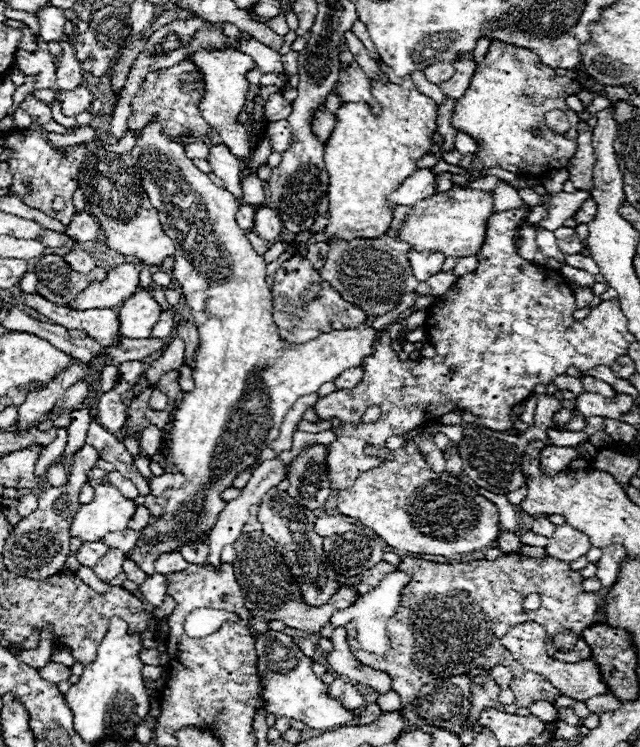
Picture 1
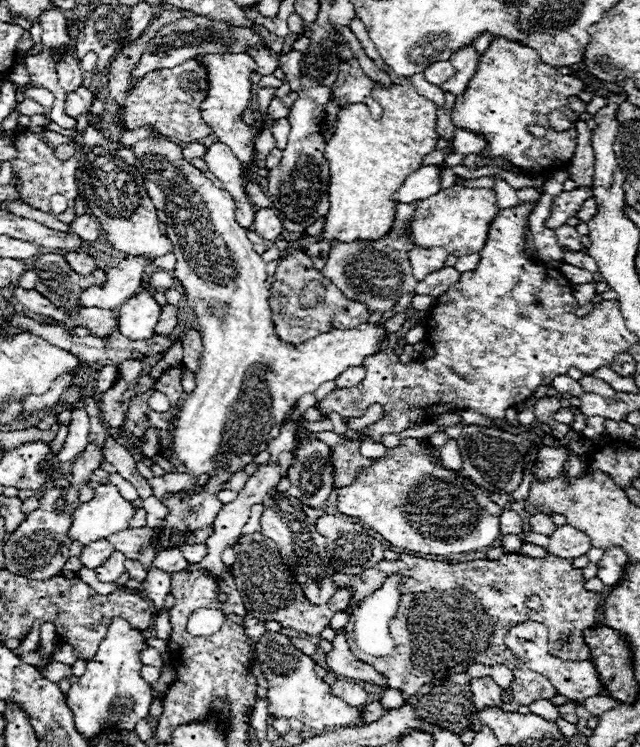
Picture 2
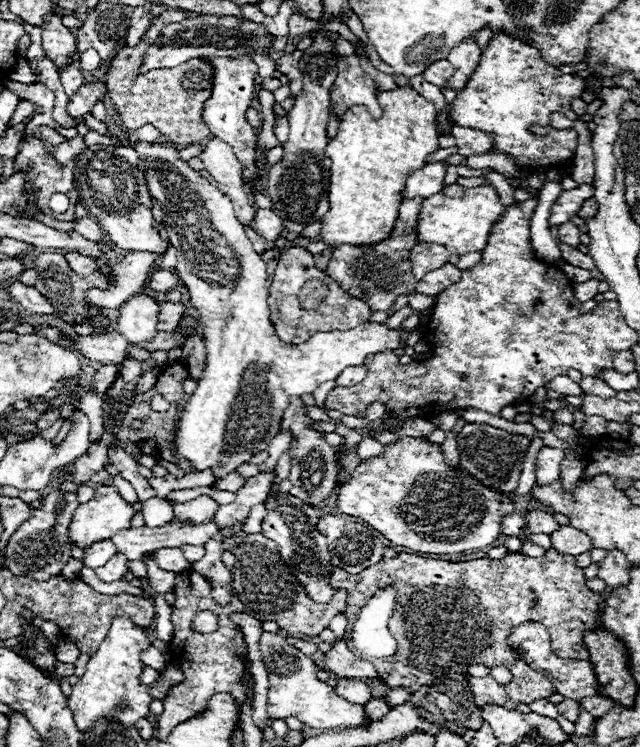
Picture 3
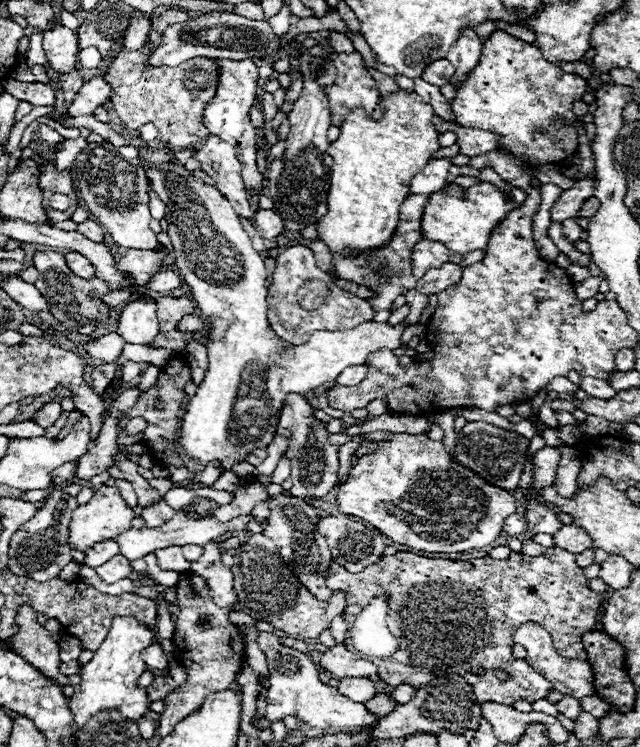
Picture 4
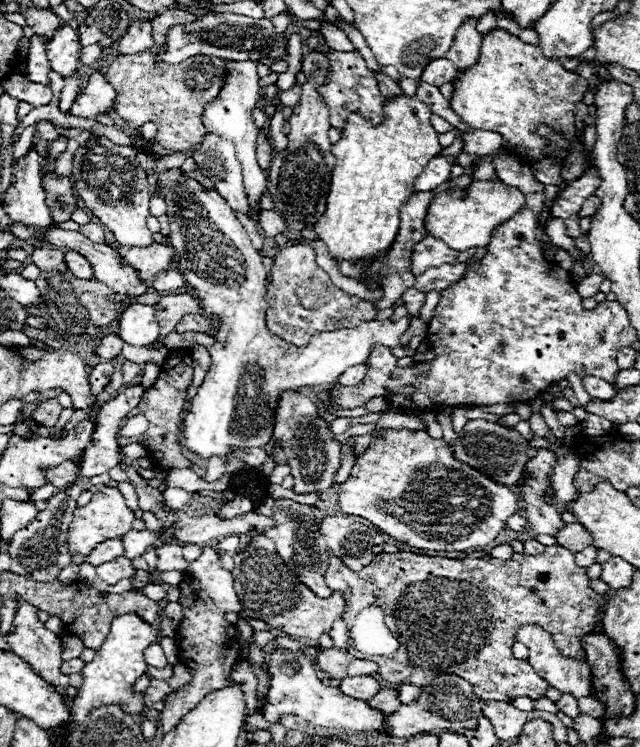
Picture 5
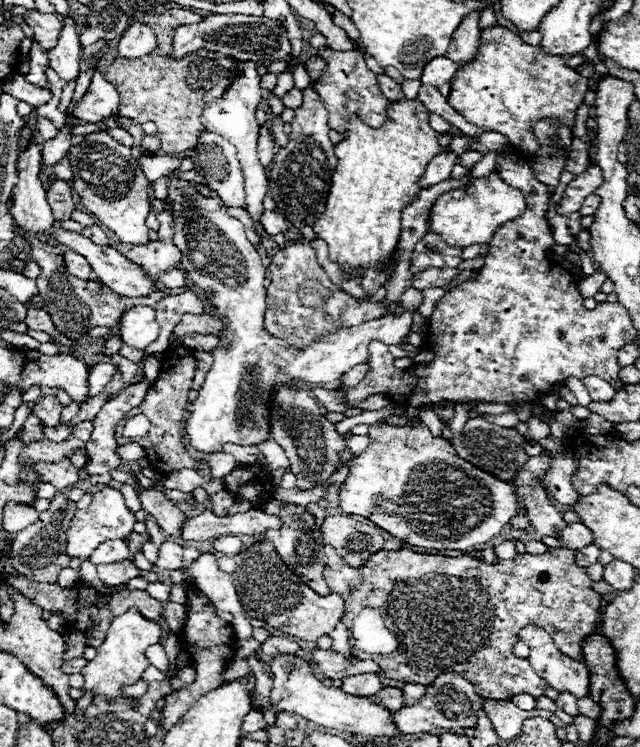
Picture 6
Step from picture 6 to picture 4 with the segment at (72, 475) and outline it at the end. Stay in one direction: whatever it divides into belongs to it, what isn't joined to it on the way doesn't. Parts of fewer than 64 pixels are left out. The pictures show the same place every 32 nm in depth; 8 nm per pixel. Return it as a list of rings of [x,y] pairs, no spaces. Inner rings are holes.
[[[66,462],[62,466],[52,470],[52,482],[56,486],[64,486],[68,484],[75,476],[76,465],[74,462]]]

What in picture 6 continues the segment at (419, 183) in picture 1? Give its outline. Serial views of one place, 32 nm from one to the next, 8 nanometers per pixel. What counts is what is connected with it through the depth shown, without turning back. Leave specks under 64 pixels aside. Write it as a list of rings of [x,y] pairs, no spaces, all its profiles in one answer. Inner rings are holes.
[[[444,148],[444,152],[438,154],[434,160],[430,160],[430,164],[426,166],[426,174],[422,176],[420,186],[422,186],[422,188],[428,188],[428,186],[432,186],[432,184],[438,184],[438,182],[450,178],[450,172],[452,172],[452,168],[454,168],[456,164],[458,164],[458,154],[448,152],[448,150]]]

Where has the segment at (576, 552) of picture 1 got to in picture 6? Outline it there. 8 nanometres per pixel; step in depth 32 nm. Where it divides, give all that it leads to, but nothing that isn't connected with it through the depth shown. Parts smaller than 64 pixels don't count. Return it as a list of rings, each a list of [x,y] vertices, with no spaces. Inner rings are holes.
[[[576,522],[576,524],[568,524],[566,530],[562,530],[560,540],[572,550],[580,550],[580,548],[592,544],[592,532],[584,524]]]

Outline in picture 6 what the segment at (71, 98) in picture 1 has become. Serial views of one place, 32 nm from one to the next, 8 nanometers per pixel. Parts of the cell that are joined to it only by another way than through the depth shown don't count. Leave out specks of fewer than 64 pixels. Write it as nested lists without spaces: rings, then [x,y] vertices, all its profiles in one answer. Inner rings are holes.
[[[94,76],[88,94],[74,108],[74,116],[88,124],[96,124],[102,118],[114,118],[118,114],[118,106],[120,96],[114,86],[106,82],[104,76]]]

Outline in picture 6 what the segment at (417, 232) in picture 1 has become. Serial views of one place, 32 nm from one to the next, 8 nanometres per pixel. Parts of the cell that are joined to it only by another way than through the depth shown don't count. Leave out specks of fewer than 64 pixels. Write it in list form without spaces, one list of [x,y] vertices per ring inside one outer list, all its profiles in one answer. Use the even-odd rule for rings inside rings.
[[[492,172],[484,178],[472,178],[464,188],[442,194],[432,206],[430,230],[442,234],[450,246],[468,248],[472,244],[486,244],[502,224],[518,218],[524,208],[524,194],[518,188],[508,186],[498,172]]]

